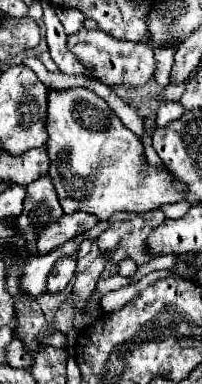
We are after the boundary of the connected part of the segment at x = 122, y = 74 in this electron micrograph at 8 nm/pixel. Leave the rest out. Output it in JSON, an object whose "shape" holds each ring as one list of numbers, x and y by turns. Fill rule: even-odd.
{"shape":[[82,27,78,33,68,37,68,49,78,59,82,59,82,63,86,63,86,67,90,67,90,73,98,81,102,81,110,89,118,89,118,87,140,89,148,81,152,81,154,73,156,73,156,59,154,59,154,51,150,45,122,41,112,35,106,35,100,29,84,29]]}

